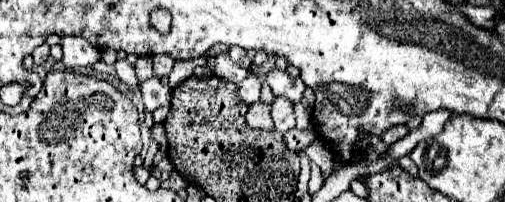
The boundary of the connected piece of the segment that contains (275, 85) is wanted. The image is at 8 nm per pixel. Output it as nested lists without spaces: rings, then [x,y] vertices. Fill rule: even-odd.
[[[277,68],[267,74],[266,81],[274,93],[274,97],[286,97],[292,103],[302,99],[302,93],[306,88],[300,77],[292,78],[286,71]],[[282,77],[286,77],[286,79],[282,79]]]

